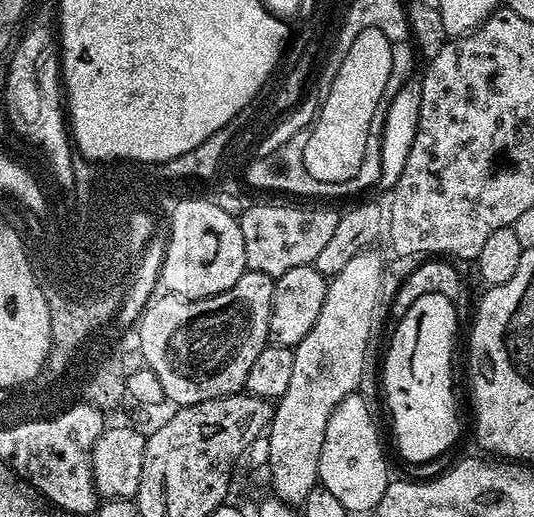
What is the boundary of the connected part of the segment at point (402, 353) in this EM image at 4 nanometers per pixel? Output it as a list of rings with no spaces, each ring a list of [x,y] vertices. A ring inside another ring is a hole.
[[[424,294],[417,298],[405,318],[390,333],[391,345],[387,357],[381,360],[381,392],[391,411],[391,428],[395,431],[395,444],[399,452],[411,464],[423,464],[435,460],[442,452],[447,452],[459,436],[459,416],[455,413],[455,384],[451,381],[451,355],[455,352],[455,331],[460,331],[459,316],[453,302],[445,294]]]

